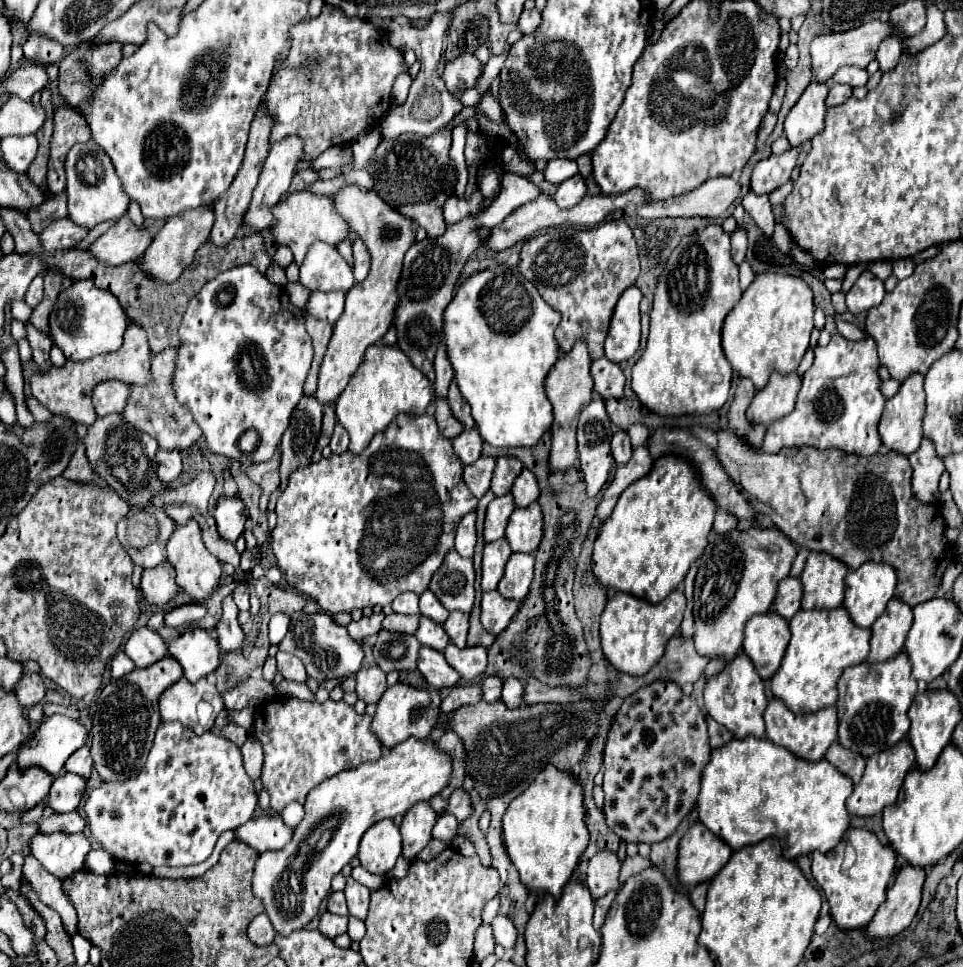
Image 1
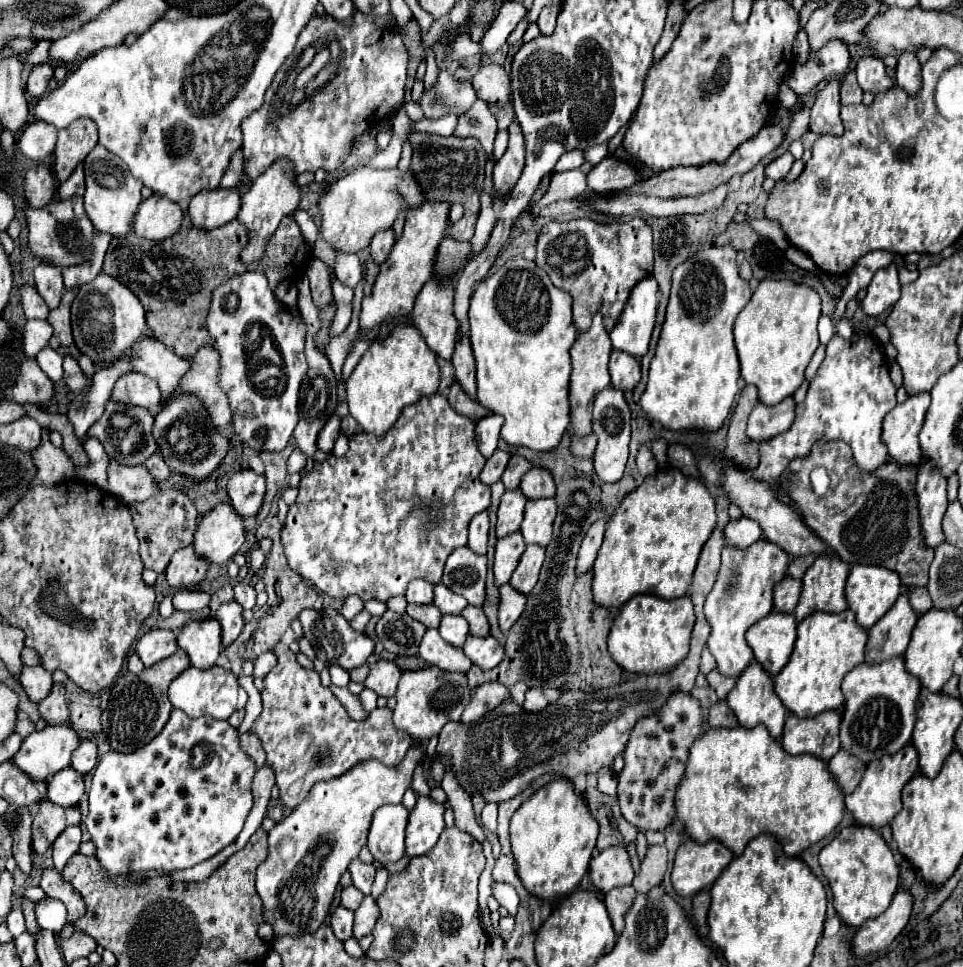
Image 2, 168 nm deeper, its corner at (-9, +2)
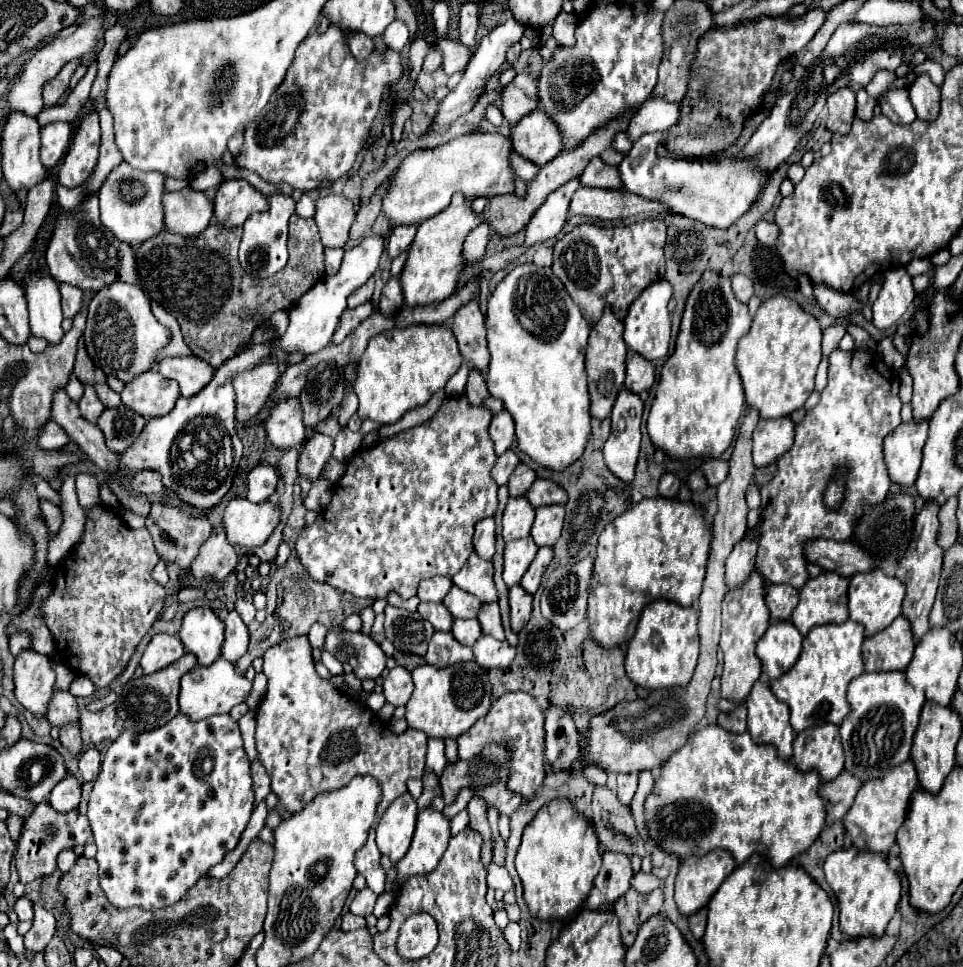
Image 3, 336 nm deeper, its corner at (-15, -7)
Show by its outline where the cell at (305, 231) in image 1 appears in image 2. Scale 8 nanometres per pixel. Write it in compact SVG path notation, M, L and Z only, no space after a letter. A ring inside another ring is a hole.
M358 167L342 179L322 183L316 213L320 217L320 237L334 247L336 253L358 253L366 249L378 229L390 229L400 207L422 205L422 193L412 171L404 175L398 169L380 171Z

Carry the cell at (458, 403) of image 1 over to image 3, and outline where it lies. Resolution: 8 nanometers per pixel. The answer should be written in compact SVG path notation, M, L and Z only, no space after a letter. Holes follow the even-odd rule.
M476 300L464 304L452 318L452 330L458 338L460 352L466 360L470 360L472 368L478 368L486 374L490 352L486 342L486 330L484 330L484 316L480 312L480 306Z

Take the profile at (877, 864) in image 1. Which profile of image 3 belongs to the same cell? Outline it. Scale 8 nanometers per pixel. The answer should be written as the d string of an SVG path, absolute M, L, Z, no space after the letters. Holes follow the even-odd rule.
M854 846L832 852L824 862L824 874L836 894L840 908L840 930L850 938L884 936L884 928L896 912L900 900L900 878L888 868L886 856Z

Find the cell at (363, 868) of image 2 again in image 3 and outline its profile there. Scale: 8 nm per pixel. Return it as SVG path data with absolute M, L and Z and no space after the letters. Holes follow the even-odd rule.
M306 634L268 648L264 652L264 674L268 676L268 690L256 710L256 746L260 762L272 780L272 792L288 812L300 812L320 792L342 788L358 774L368 774L380 784L382 802L378 802L376 822L366 844L356 852L354 864L366 878L368 888L374 894L382 894L386 872L380 866L382 854L374 842L374 832L384 810L406 792L408 778L422 778L428 736L412 728L404 734L394 734L364 702L320 678Z

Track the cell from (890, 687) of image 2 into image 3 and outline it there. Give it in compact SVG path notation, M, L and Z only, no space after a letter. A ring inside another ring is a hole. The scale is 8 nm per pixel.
M864 672L854 678L848 686L850 714L840 724L840 740L846 758L844 770L860 778L860 782L866 782L906 762L924 700L922 692L908 686L904 672Z

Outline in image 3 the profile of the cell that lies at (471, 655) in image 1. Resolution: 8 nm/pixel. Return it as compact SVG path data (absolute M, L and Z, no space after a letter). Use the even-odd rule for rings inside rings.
M482 636L474 644L474 658L482 668L508 668L516 656L516 648L506 640L496 640L492 636Z

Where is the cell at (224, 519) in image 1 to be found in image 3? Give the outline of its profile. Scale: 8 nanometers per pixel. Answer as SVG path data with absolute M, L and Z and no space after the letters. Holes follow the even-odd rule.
M258 464L248 474L248 500L264 502L268 500L278 486L278 472L270 464Z

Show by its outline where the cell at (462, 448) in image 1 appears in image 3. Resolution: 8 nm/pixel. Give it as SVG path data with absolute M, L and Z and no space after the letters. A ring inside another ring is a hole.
M502 410L500 414L494 416L494 420L490 424L490 436L494 440L496 454L502 456L510 448L510 444L514 440L514 420L508 414L508 410Z

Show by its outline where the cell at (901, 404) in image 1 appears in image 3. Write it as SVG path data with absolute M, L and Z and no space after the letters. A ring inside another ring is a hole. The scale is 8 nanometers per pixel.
M928 422L900 424L884 438L884 460L894 484L912 486L916 482L926 438Z

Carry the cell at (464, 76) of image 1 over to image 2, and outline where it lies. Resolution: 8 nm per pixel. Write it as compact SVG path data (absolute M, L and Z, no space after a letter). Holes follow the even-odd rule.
M482 63L472 75L472 87L478 99L504 105L510 99L510 77L498 63Z

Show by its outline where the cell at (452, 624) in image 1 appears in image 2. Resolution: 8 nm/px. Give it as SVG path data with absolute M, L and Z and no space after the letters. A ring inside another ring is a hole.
M466 605L466 609L462 611L462 617L468 621L470 625L470 635L476 635L476 637L486 637L490 633L490 625L482 613L480 607L474 607L474 605Z

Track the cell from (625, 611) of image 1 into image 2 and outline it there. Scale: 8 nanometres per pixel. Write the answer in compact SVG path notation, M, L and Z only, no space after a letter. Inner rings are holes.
M634 595L630 601L626 601L620 615L612 623L608 649L612 659L626 671L664 673L686 657L692 627L694 605L688 595L672 601L664 601L656 595Z

